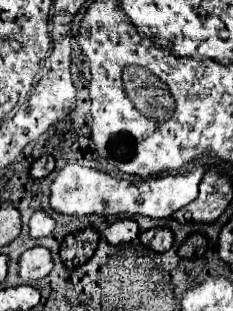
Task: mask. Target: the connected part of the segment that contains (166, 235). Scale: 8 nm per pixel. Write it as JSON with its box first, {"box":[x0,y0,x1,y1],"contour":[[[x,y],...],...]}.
{"box":[140,226,174,252],"contour":[[[156,226],[156,228],[150,228],[146,232],[140,234],[140,242],[152,250],[158,250],[158,252],[164,252],[172,246],[174,242],[174,234],[168,226]]]}

